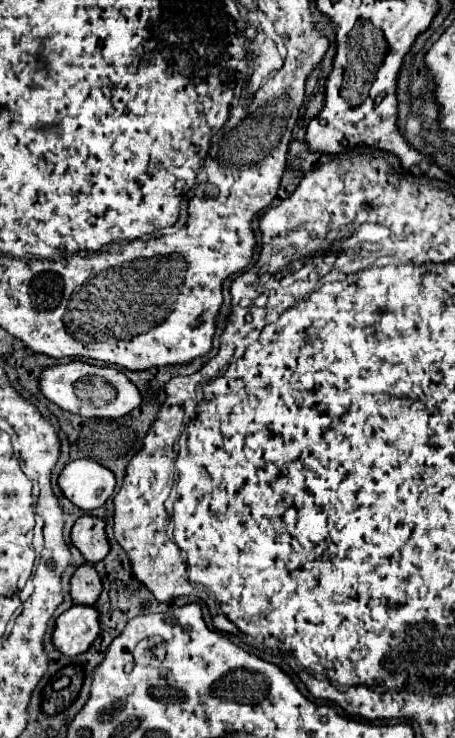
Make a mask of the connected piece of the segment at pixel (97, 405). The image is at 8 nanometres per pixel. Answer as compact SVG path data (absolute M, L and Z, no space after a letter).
M87 362L51 366L43 370L39 386L41 392L59 408L87 418L121 418L143 402L137 386L113 366L93 366Z

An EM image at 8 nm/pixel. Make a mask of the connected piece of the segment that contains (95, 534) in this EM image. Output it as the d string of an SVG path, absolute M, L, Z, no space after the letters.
M81 516L71 530L71 540L91 564L101 562L109 554L109 540L101 518Z

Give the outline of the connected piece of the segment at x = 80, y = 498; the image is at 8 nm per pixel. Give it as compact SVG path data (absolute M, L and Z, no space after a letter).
M83 458L69 462L57 482L75 506L81 510L95 510L113 494L115 474L95 460Z

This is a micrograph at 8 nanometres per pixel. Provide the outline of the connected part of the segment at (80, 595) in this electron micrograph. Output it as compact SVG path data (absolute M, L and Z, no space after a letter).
M83 564L75 570L73 578L71 578L71 598L73 604L95 604L99 594L103 590L101 584L101 576L97 574L97 570L89 564Z

